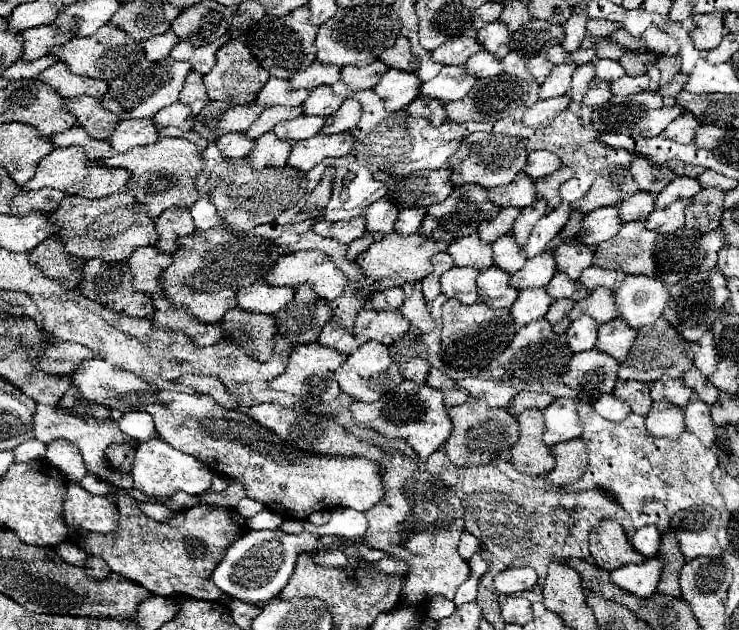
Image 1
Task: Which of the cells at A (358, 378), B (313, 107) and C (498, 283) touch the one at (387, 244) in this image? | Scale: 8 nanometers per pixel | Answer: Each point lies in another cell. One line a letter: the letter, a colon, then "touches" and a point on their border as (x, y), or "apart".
A: apart
B: apart
C: apart

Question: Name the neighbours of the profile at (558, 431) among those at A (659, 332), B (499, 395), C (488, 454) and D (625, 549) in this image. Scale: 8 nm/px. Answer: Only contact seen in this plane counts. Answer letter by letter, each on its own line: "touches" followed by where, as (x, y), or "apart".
A: apart
B: apart
C: apart
D: apart

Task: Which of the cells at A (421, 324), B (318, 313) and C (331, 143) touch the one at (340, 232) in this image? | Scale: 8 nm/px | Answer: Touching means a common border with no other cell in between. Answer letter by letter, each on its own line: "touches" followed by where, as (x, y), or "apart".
A: apart
B: apart
C: apart

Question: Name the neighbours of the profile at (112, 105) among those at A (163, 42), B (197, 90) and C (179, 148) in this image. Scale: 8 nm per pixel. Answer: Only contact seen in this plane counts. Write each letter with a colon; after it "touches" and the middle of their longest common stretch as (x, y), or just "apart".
A: touches (155, 61)
B: touches (183, 85)
C: apart

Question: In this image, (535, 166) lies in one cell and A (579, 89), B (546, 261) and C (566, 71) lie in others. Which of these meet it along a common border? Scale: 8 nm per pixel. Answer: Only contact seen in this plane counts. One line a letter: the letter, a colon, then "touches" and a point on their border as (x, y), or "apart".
A: apart
B: apart
C: apart

